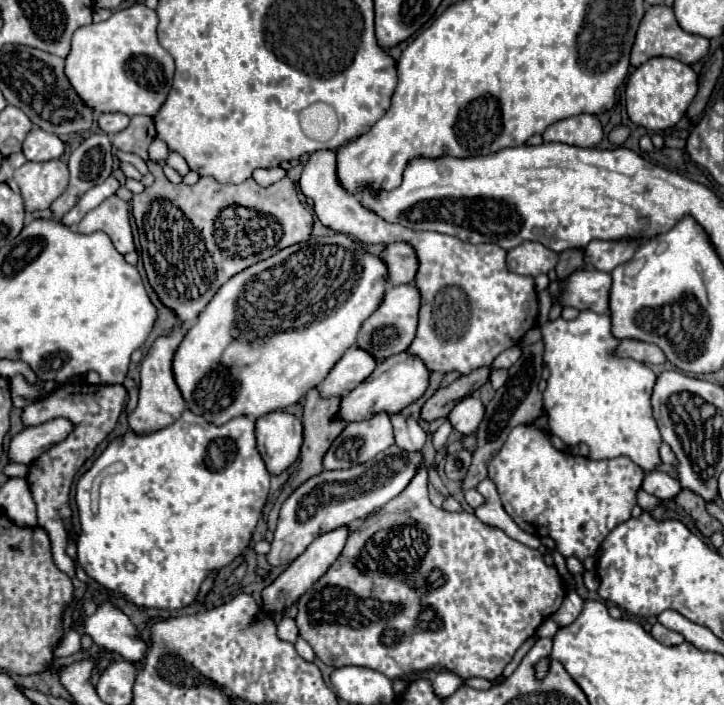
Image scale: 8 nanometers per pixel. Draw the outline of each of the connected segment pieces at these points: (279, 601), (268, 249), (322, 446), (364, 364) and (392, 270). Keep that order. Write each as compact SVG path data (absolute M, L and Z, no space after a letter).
M345 525L319 535L269 587L263 589L265 607L291 607L331 567L331 563L337 559L337 555L341 555L347 537L349 537L349 527L345 527Z
M137 115L131 117L127 129L111 137L111 143L121 151L143 157L149 171L155 175L155 183L131 199L133 217L139 227L141 257L149 283L159 299L175 309L183 325L189 325L235 273L241 273L289 245L309 239L313 215L299 201L289 177L269 187L257 185L253 177L239 185L219 183L213 177L199 177L195 185L173 185L163 175L159 163L149 163L147 147L155 135L153 119Z
M311 389L305 397L305 409L303 409L303 427L305 427L305 441L303 441L303 447L301 447L301 457L299 457L299 465L297 465L297 471L291 475L291 479L285 483L283 491L279 493L269 517L267 517L267 525L269 529L273 531L275 525L277 525L277 515L279 515L279 509L283 505L283 501L301 485L305 483L309 477L313 475L319 475L323 471L323 455L327 453L327 449L331 447L331 443L335 441L335 437L345 429L347 421L341 421L341 419L335 419L335 415L339 413L339 403L341 403L341 397L321 397L319 389Z
M353 345L345 351L345 355L337 361L337 365L319 387L321 391L325 391L325 395L347 395L373 373L377 363L379 361L371 353Z
M391 243L383 255L381 255L389 267L389 283L401 285L401 283L413 283L417 269L419 269L419 259L415 249L405 243Z

